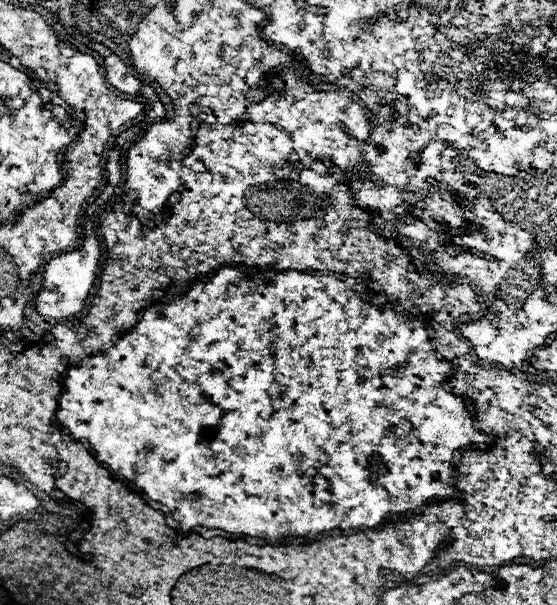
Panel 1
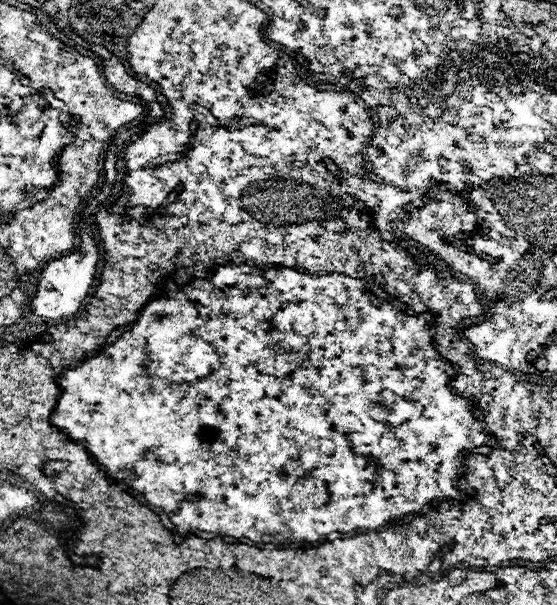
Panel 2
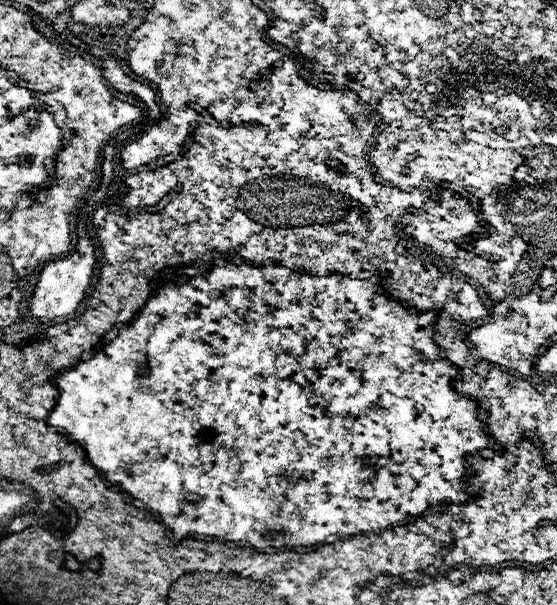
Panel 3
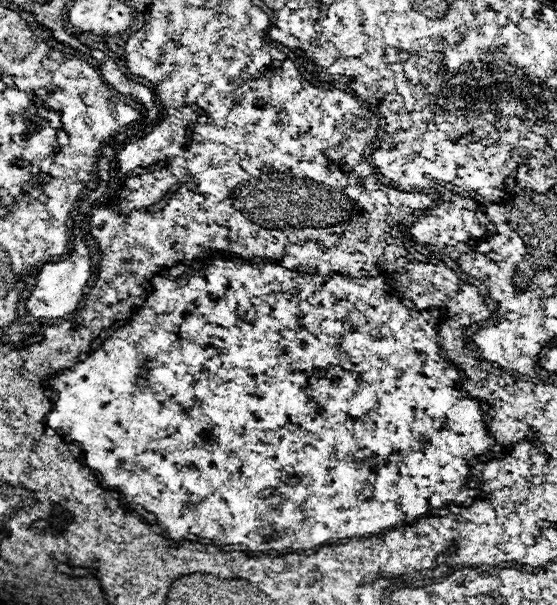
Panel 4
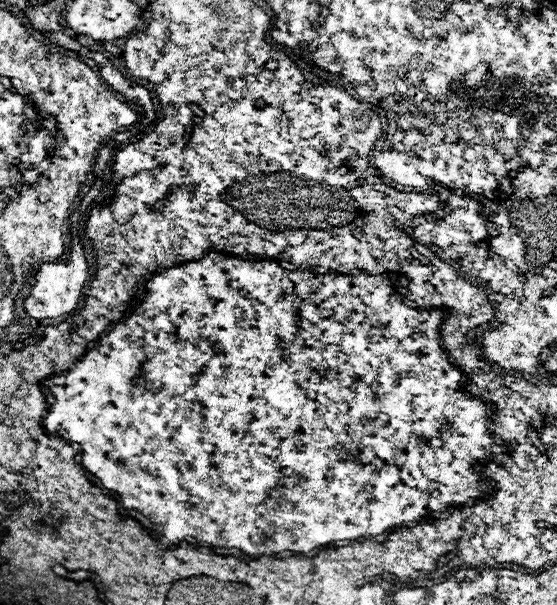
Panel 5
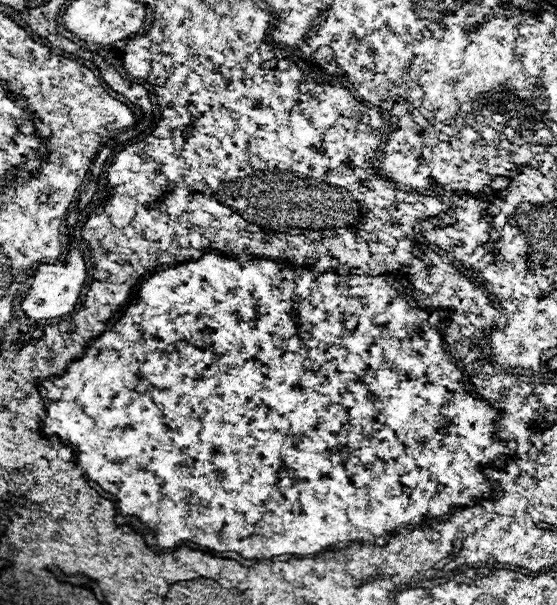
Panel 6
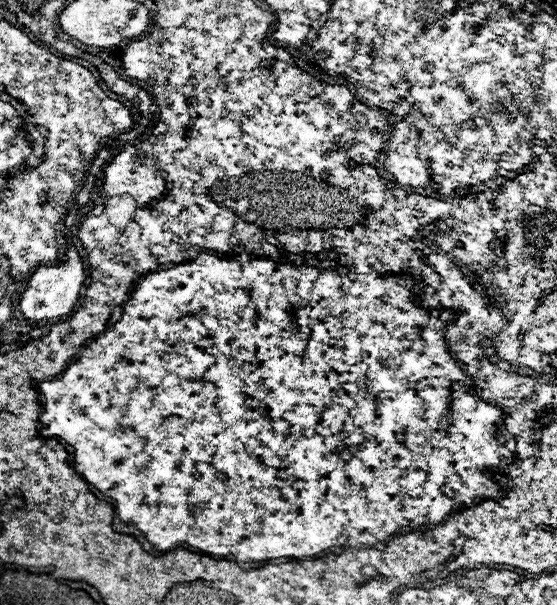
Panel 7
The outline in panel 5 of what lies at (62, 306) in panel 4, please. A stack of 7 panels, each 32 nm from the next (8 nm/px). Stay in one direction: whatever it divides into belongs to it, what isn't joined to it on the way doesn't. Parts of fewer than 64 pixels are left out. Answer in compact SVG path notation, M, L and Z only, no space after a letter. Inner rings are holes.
M80 238L73 239L71 243L70 255L64 262L52 264L52 266L40 266L36 272L36 284L30 290L30 296L24 300L28 316L42 320L42 318L60 318L76 308L80 302L82 286L88 280L88 262L86 254L82 250L82 241Z

